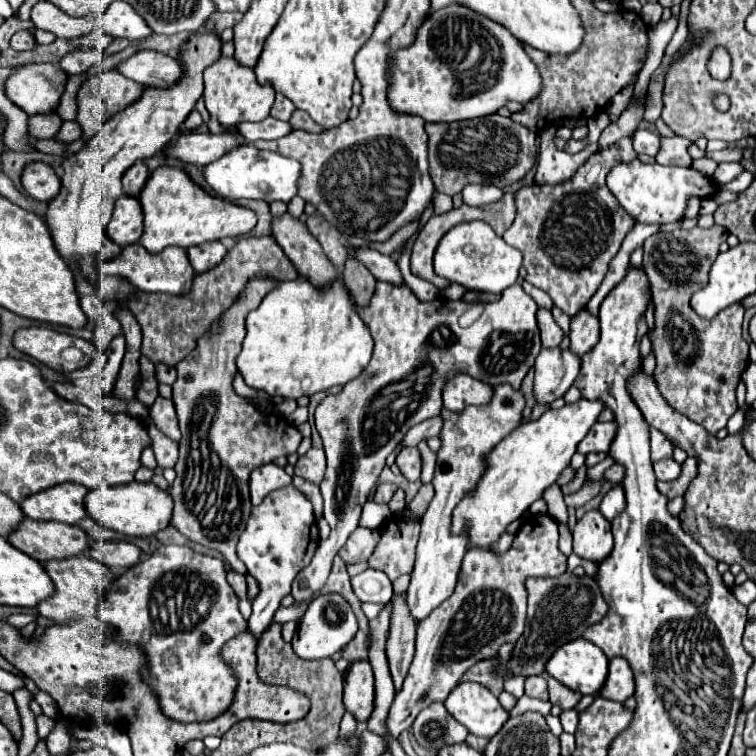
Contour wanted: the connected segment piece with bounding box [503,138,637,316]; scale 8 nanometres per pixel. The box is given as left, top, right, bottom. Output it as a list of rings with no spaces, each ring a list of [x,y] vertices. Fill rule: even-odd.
[[[625,138],[591,154],[565,184],[533,184],[517,192],[517,216],[503,238],[521,250],[523,268],[527,270],[525,280],[545,290],[567,316],[575,316],[587,306],[605,278],[609,262],[619,252],[623,238],[635,224],[633,216],[617,204],[617,198],[605,184],[605,176],[615,164],[635,158],[631,140]]]

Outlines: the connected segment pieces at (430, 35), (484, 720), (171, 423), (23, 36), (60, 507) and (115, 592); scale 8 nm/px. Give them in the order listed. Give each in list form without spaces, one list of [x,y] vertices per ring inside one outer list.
[[[469,8],[431,12],[415,42],[391,56],[389,100],[397,112],[421,116],[425,122],[455,122],[497,112],[505,100],[527,102],[541,90],[537,66],[505,26],[485,20]]]
[[[475,682],[457,684],[445,700],[445,708],[459,724],[481,738],[493,738],[509,720],[509,710],[499,704],[497,696]]]
[[[159,396],[155,400],[155,404],[149,408],[149,416],[151,416],[153,424],[167,438],[171,438],[173,442],[181,442],[181,432],[179,432],[179,426],[177,426],[177,414],[175,414],[175,408],[173,408],[171,400],[165,400],[165,398]]]
[[[19,30],[11,38],[11,48],[13,50],[31,50],[35,48],[35,38],[29,30]]]
[[[57,484],[39,496],[31,496],[21,502],[21,510],[33,520],[55,520],[63,524],[77,524],[89,516],[85,498],[89,490],[81,484]]]
[[[161,546],[153,556],[125,570],[113,582],[113,590],[109,590],[109,596],[105,596],[99,608],[101,622],[117,628],[121,640],[141,644],[149,660],[145,680],[159,694],[165,714],[179,722],[215,718],[225,712],[233,700],[237,680],[233,670],[221,662],[219,652],[229,638],[247,628],[247,620],[239,614],[237,596],[225,576],[227,572],[219,558],[195,552],[189,546]]]

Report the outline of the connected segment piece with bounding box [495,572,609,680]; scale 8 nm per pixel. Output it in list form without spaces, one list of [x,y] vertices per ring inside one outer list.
[[[571,572],[561,574],[557,578],[529,578],[525,586],[529,592],[529,614],[527,614],[525,632],[515,642],[509,662],[503,664],[501,658],[497,658],[495,674],[501,680],[509,676],[529,678],[529,676],[543,674],[545,664],[549,662],[549,658],[557,648],[561,648],[571,640],[581,638],[589,626],[601,622],[609,612],[609,606],[603,600],[597,582],[587,574],[581,578]]]

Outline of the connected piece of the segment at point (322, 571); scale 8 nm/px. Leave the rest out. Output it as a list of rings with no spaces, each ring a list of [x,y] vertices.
[[[379,280],[377,292],[369,304],[369,308],[357,308],[361,318],[371,330],[371,336],[375,340],[375,350],[369,366],[351,382],[343,386],[339,394],[329,394],[315,410],[315,426],[323,440],[325,456],[327,456],[327,468],[325,478],[321,482],[321,494],[325,500],[325,512],[323,518],[331,526],[331,534],[327,540],[319,542],[317,552],[307,568],[303,568],[297,574],[297,580],[293,580],[291,596],[295,598],[295,604],[313,600],[321,594],[321,588],[331,572],[331,562],[339,548],[345,544],[349,534],[359,526],[359,518],[363,512],[363,506],[373,492],[377,478],[385,466],[385,458],[393,452],[393,448],[401,442],[401,436],[421,420],[427,420],[431,416],[437,416],[441,410],[441,388],[445,386],[445,380],[453,378],[457,372],[469,372],[477,380],[485,380],[491,386],[509,382],[513,388],[521,386],[521,380],[527,376],[527,372],[533,368],[535,356],[541,350],[539,340],[539,328],[535,320],[537,304],[535,300],[521,288],[521,284],[509,286],[503,296],[497,302],[483,304],[481,316],[467,328],[459,326],[459,316],[469,310],[473,304],[465,300],[445,300],[435,298],[429,302],[419,300],[413,290],[403,282],[399,286]]]

